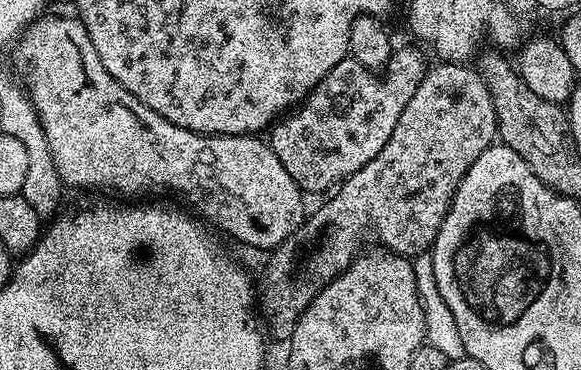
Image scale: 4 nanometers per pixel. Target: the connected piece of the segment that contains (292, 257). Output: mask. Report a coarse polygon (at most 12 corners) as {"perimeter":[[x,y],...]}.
{"perimeter":[[427,69],[388,144],[329,195],[314,286],[297,237],[260,282],[289,339],[366,229],[433,247],[460,180],[498,138],[481,74]]}

